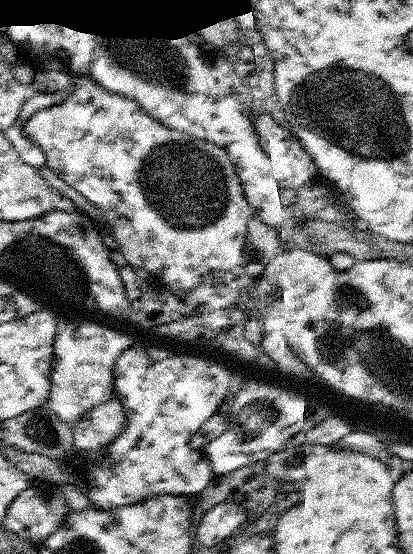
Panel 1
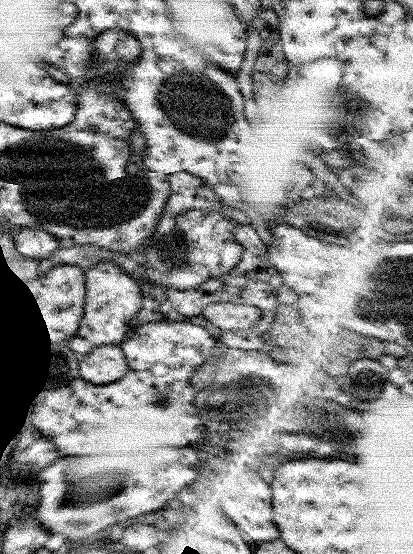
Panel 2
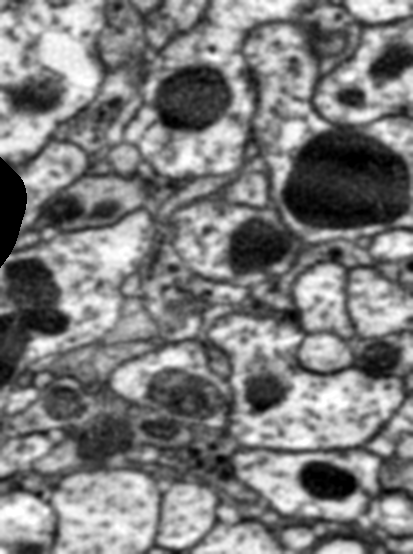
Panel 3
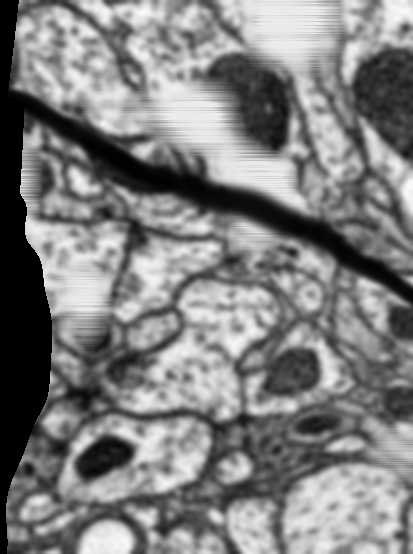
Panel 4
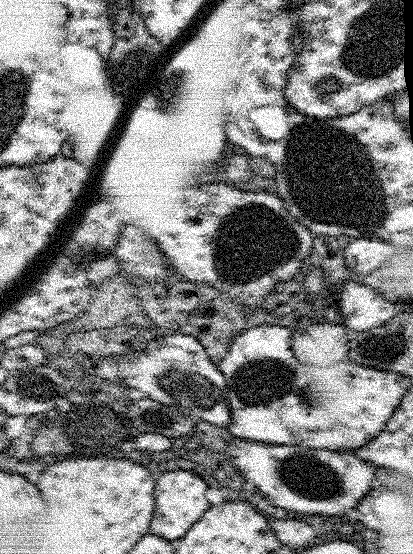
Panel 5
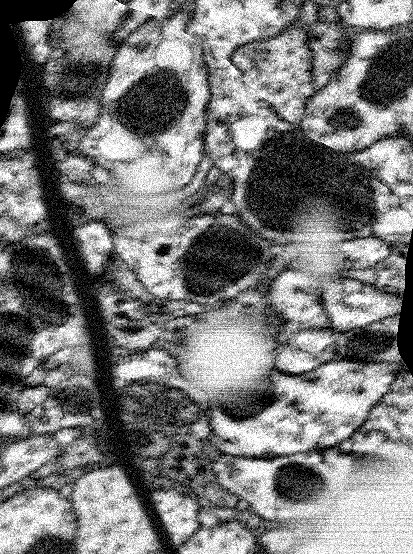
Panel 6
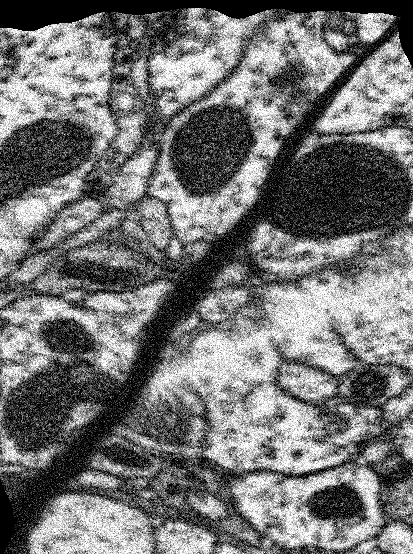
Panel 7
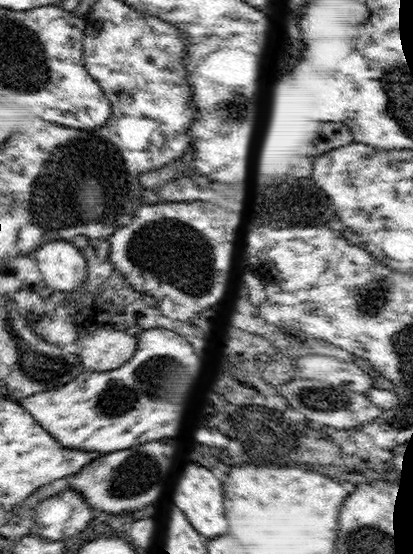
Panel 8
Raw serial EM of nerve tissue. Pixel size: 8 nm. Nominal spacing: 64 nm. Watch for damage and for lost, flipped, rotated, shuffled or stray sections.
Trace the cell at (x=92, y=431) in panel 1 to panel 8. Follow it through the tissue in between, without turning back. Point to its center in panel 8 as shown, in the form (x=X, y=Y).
(x=104, y=350)

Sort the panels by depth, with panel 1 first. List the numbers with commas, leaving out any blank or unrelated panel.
1, 4, 7, 2, 3, 6, 5, 8

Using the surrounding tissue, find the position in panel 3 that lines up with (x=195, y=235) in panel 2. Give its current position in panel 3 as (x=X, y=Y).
(x=233, y=232)

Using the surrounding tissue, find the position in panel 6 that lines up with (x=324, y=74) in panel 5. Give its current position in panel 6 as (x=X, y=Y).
(x=340, y=108)

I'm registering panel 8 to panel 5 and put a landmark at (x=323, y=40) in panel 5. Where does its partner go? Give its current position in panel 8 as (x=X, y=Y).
(x=62, y=55)

